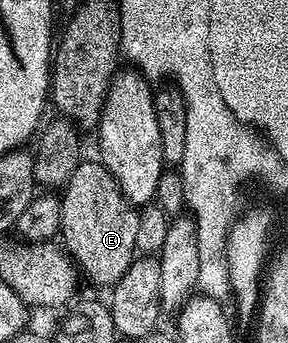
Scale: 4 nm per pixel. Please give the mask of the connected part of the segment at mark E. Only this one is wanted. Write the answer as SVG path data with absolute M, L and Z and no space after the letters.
M82 161L70 173L70 181L64 184L60 199L59 238L87 282L89 279L94 286L105 289L116 286L122 273L137 258L139 220L137 208L129 203L103 163Z

